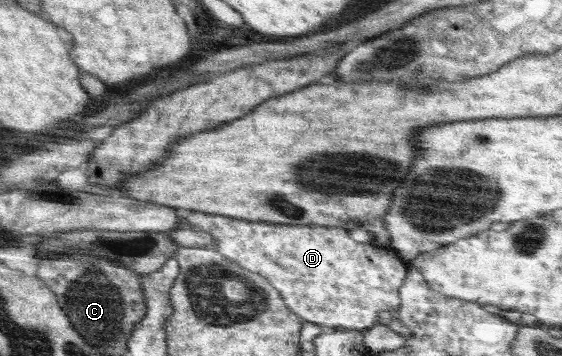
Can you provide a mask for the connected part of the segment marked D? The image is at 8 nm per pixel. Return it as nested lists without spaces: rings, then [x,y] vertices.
[[[178,210],[183,226],[199,228],[215,237],[209,247],[231,261],[241,264],[267,279],[283,297],[287,307],[304,321],[324,327],[345,328],[345,330],[364,331],[377,325],[379,312],[395,310],[400,305],[399,288],[407,278],[407,265],[401,258],[389,254],[381,247],[371,246],[371,242],[361,244],[347,236],[348,229],[325,226],[283,226],[269,222],[249,222],[230,216],[209,214],[199,211]]]

